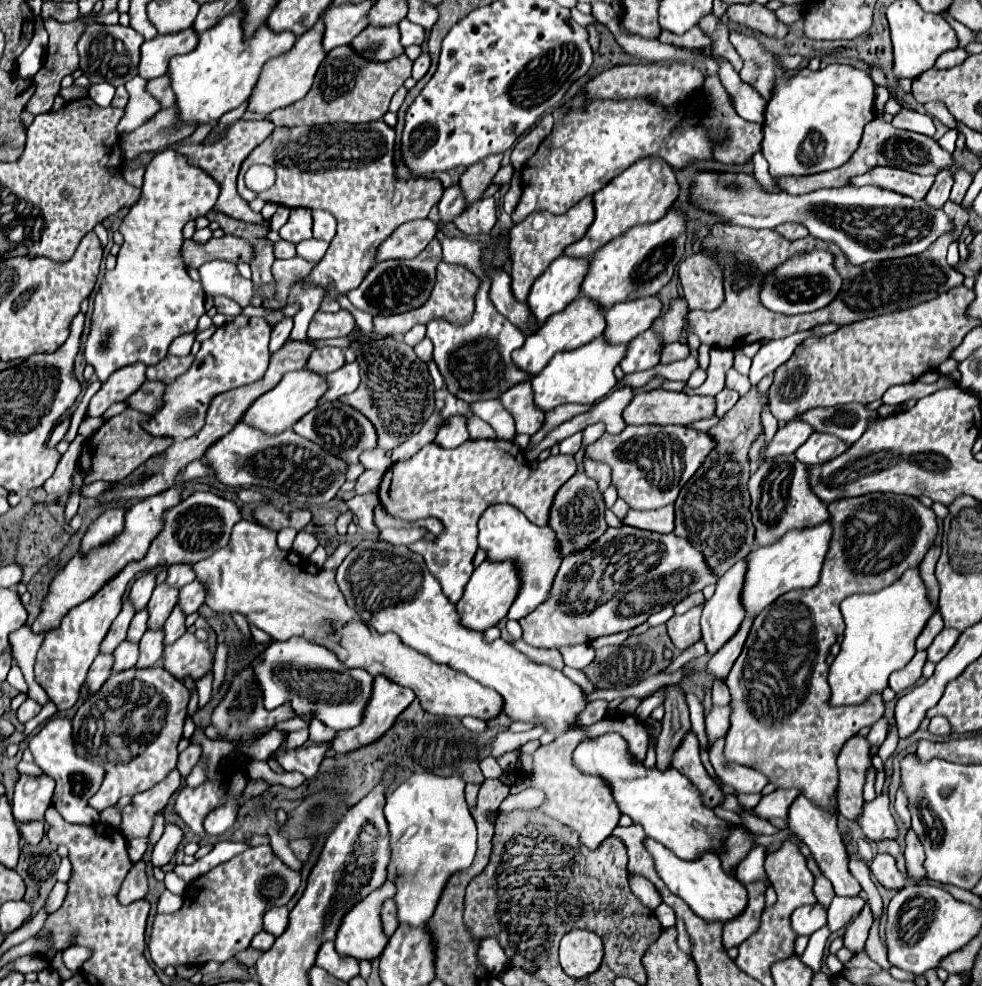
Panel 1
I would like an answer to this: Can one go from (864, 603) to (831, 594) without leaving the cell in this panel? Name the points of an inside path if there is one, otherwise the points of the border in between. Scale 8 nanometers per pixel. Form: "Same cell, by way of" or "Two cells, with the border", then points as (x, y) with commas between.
Two cells, with the border (843, 635), (845, 621), (841, 614), (840, 605), (847, 596), (856, 593), (878, 592), (893, 584), (895, 580), (898, 580), (905, 570), (919, 567)

